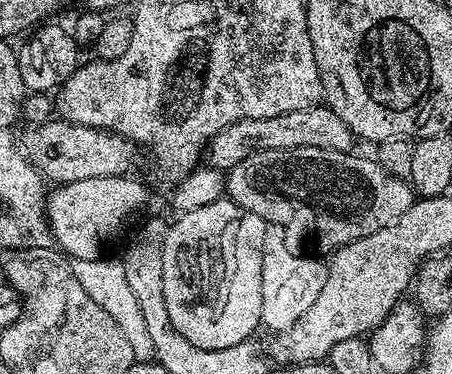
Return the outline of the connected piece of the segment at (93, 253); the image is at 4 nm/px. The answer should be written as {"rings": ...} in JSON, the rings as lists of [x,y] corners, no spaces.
{"rings":[[[134,175],[80,179],[67,185],[58,185],[49,194],[46,215],[50,223],[52,241],[67,258],[96,261],[103,256],[106,244],[145,207],[150,193]]]}

